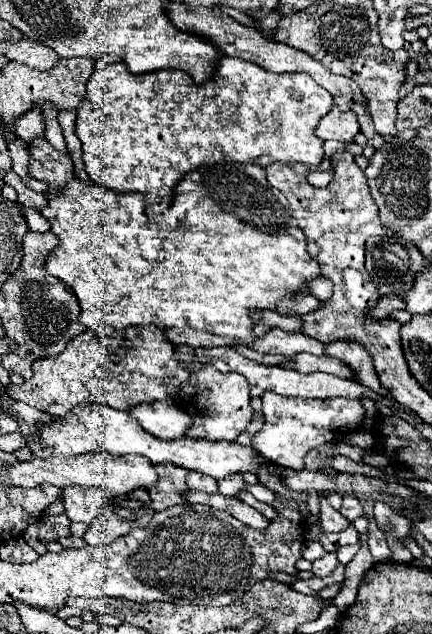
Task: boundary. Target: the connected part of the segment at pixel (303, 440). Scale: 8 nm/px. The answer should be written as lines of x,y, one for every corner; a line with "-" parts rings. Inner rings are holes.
271,391
263,393
263,415
265,425
253,437
253,449
271,463
289,469
303,469
303,459
309,449
329,443
347,431
357,429
365,417
365,409
357,399
303,399
303,397
281,397

